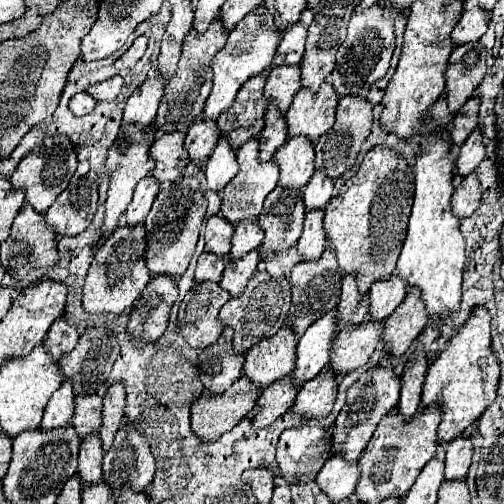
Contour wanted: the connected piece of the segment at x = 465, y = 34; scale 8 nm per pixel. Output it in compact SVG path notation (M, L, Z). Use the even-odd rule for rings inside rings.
M473 7L473 9L463 13L463 17L457 23L457 27L453 29L451 37L453 37L455 45L465 45L469 41L479 41L481 35L487 31L489 23L491 23L491 13L481 9L481 7Z

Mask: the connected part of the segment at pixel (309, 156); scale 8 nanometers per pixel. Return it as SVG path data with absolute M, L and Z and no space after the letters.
M291 137L287 139L275 153L273 161L277 161L281 169L279 185L285 187L303 187L315 171L315 149L313 141L307 137Z

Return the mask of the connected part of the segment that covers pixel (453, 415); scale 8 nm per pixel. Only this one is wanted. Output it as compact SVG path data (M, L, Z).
M485 305L473 307L469 319L455 329L451 341L447 341L441 355L431 363L425 379L425 389L421 397L421 407L429 407L433 401L441 401L443 421L439 425L439 443L447 445L463 433L471 423L475 423L489 403L497 397L499 385L499 359L491 351L491 317Z

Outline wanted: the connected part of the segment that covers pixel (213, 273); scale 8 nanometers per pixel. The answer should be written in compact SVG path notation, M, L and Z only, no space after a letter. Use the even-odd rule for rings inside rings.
M205 249L199 255L197 261L197 271L195 271L195 279L197 281L219 281L223 275L223 257L211 253L209 249Z

